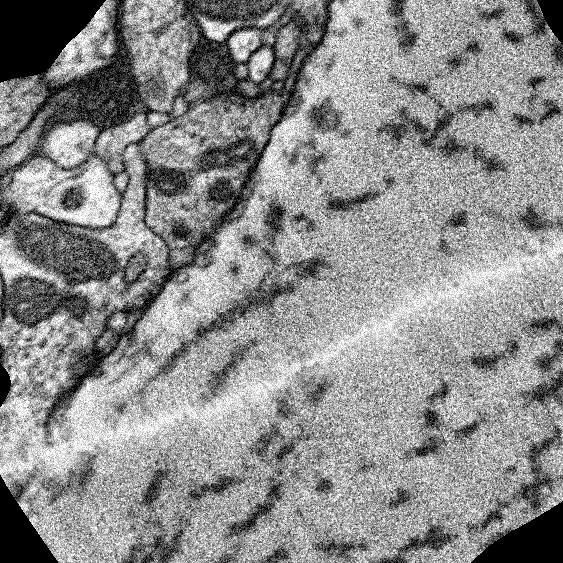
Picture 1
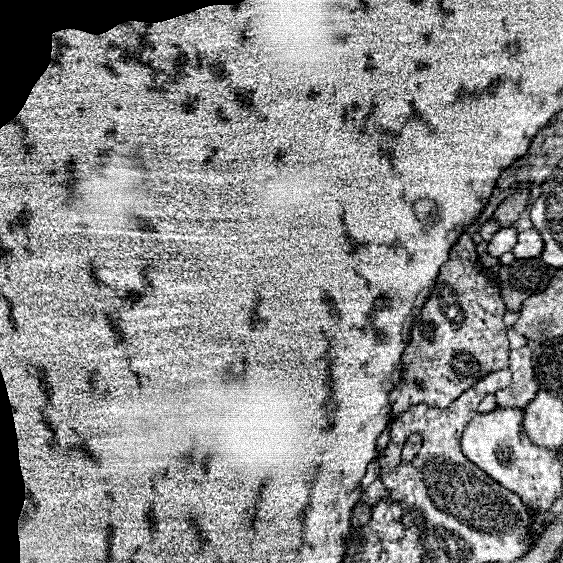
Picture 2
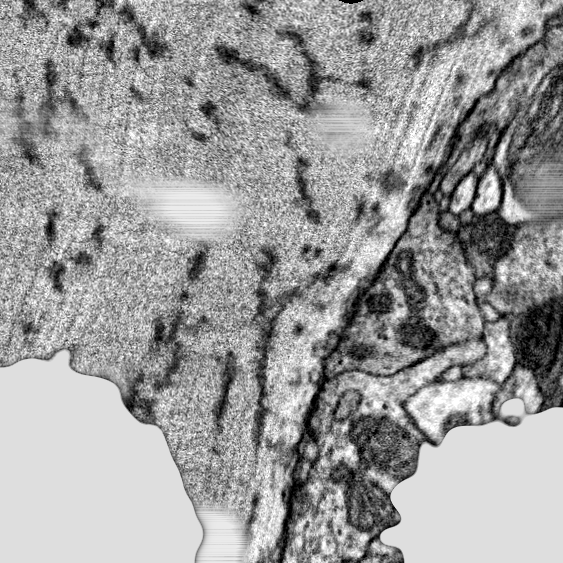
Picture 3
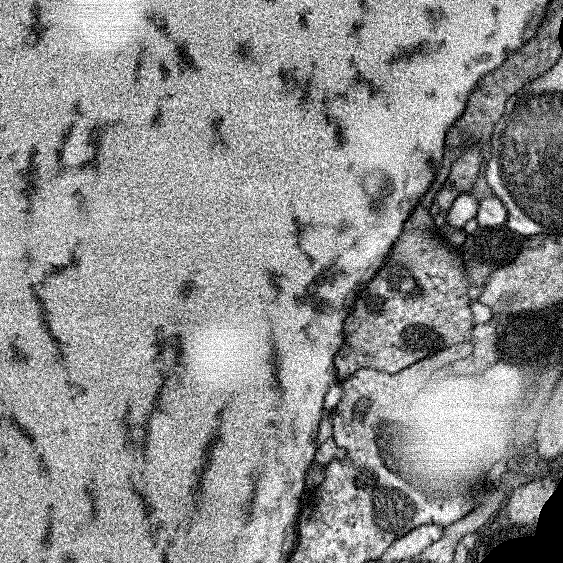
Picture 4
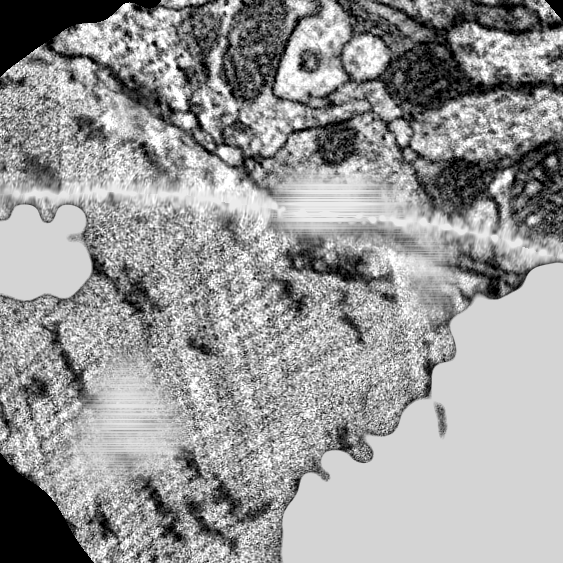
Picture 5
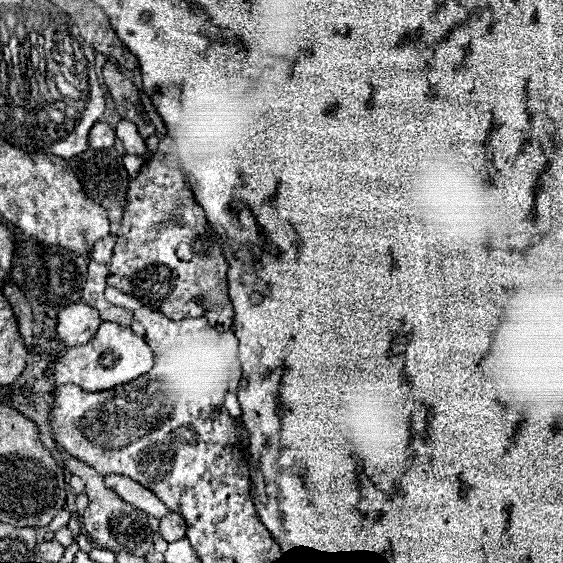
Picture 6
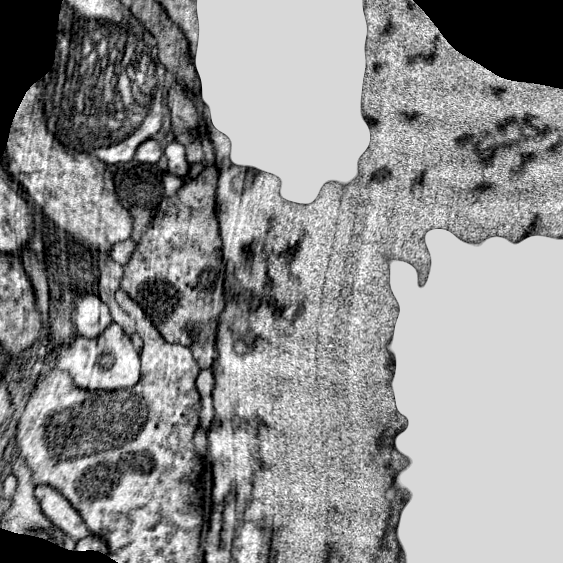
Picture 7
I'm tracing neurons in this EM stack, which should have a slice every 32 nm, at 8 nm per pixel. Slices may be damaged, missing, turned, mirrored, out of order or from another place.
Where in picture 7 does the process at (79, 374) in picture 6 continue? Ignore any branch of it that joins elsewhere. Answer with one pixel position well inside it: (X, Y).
(113, 360)

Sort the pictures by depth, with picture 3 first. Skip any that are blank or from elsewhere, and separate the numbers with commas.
3, 1, 2, 4, 5, 6, 7

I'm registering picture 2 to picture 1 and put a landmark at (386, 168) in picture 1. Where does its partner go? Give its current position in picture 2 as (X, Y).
(357, 178)

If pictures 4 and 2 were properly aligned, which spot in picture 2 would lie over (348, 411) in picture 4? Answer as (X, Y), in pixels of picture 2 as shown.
(398, 451)

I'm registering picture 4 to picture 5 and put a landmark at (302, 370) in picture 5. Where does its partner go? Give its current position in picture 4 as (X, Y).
(238, 230)

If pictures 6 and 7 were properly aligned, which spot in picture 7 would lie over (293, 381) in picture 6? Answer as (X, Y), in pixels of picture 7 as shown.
(272, 439)

